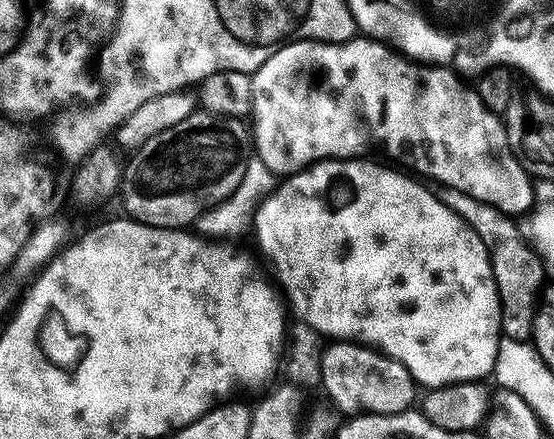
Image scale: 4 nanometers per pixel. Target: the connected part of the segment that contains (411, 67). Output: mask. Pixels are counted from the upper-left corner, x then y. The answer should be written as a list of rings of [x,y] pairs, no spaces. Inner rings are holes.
[[[295,40],[250,73],[249,104],[253,116],[255,112],[253,148],[258,163],[260,160],[279,178],[286,178],[318,160],[362,157],[367,148],[367,120],[359,108],[368,104],[383,111],[383,120],[376,122],[375,132],[383,139],[388,154],[395,160],[403,159],[412,173],[420,172],[415,174],[428,176],[423,178],[436,184],[453,186],[453,190],[461,190],[469,198],[477,198],[477,202],[491,204],[512,218],[519,218],[522,212],[530,213],[535,200],[533,177],[523,167],[500,113],[491,112],[478,91],[463,84],[464,77],[450,67],[416,62],[382,40],[364,41],[364,44],[355,40],[322,44],[319,40]]]

